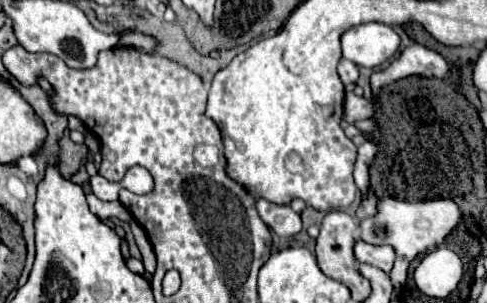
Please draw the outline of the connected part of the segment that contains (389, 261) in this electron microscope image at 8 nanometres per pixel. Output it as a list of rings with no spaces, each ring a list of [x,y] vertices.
[[[357,242],[355,244],[355,258],[359,262],[367,262],[383,272],[391,272],[393,262],[395,262],[395,252],[387,246],[367,246],[365,242]]]

